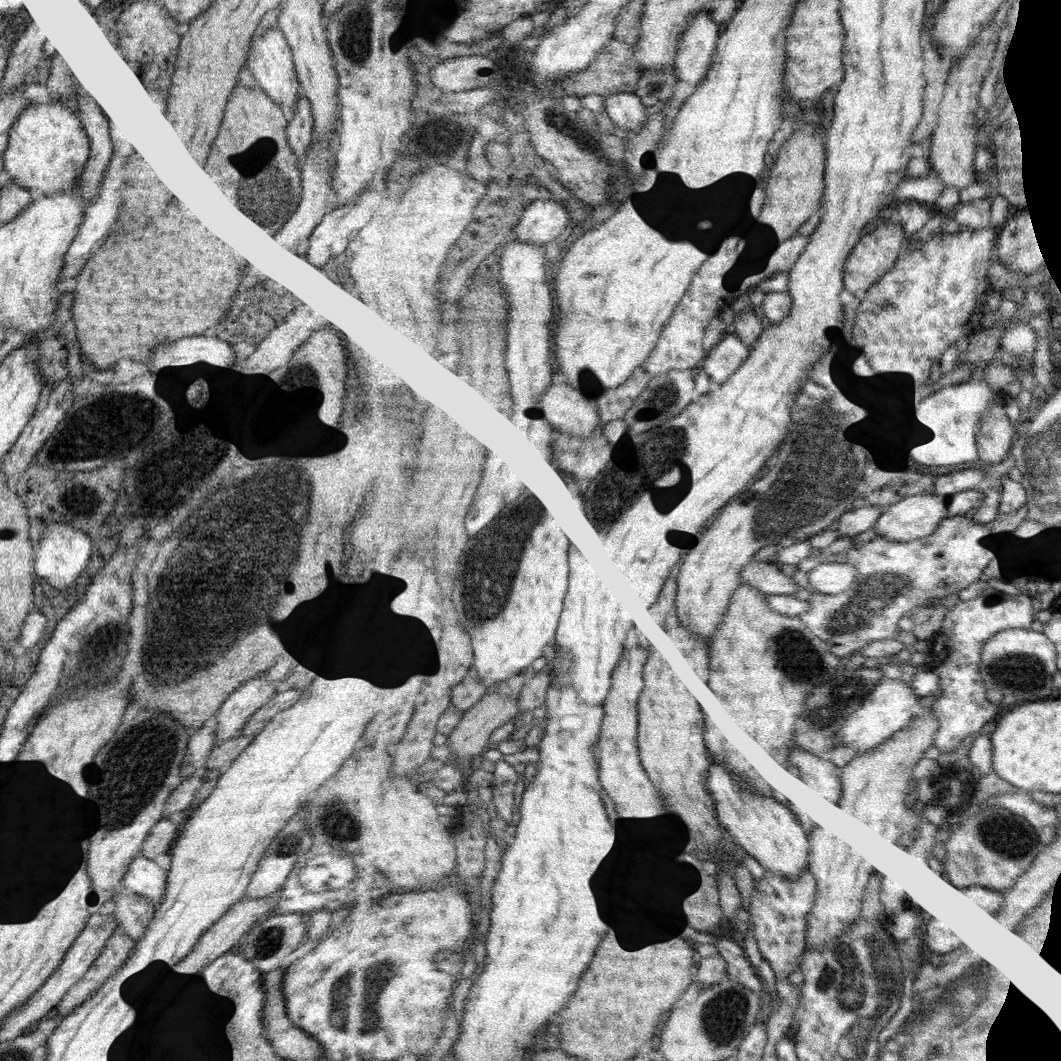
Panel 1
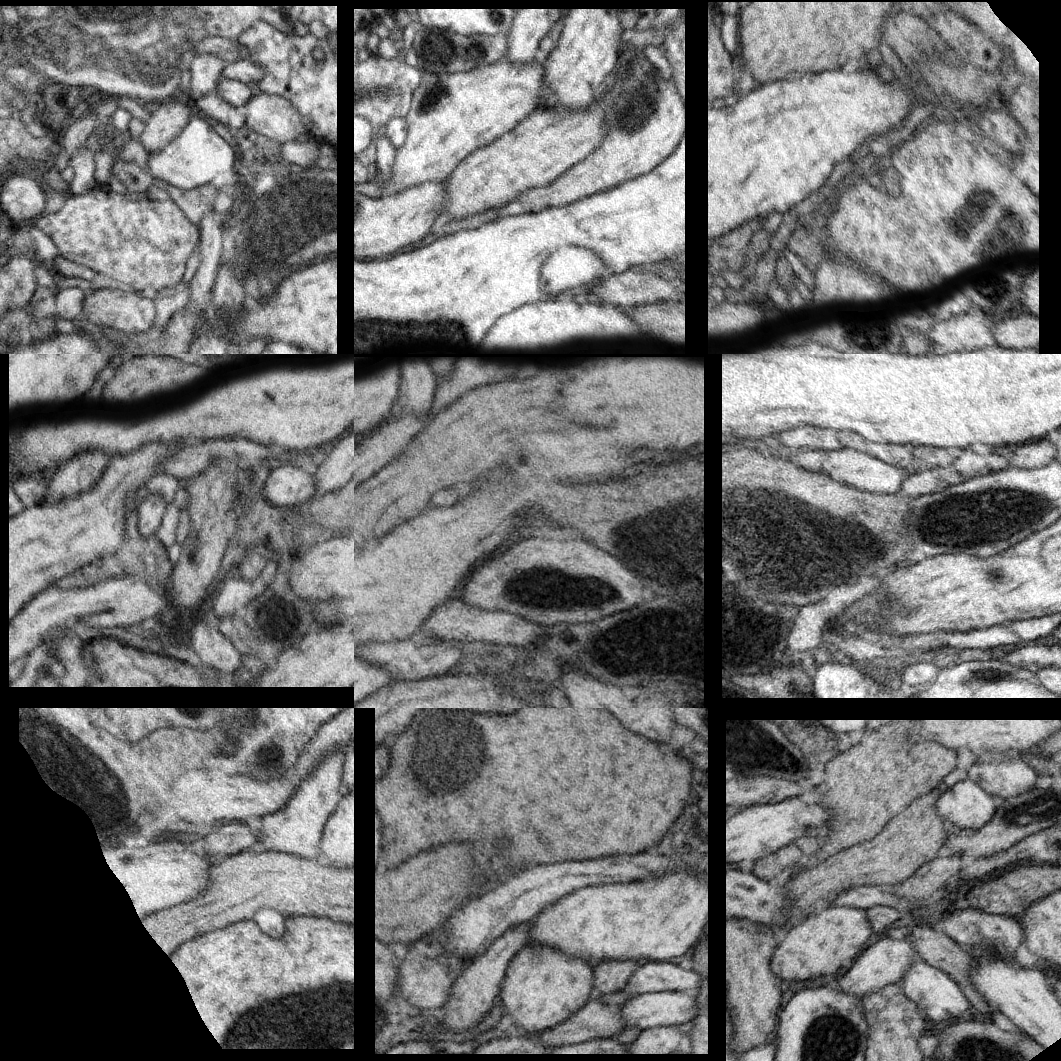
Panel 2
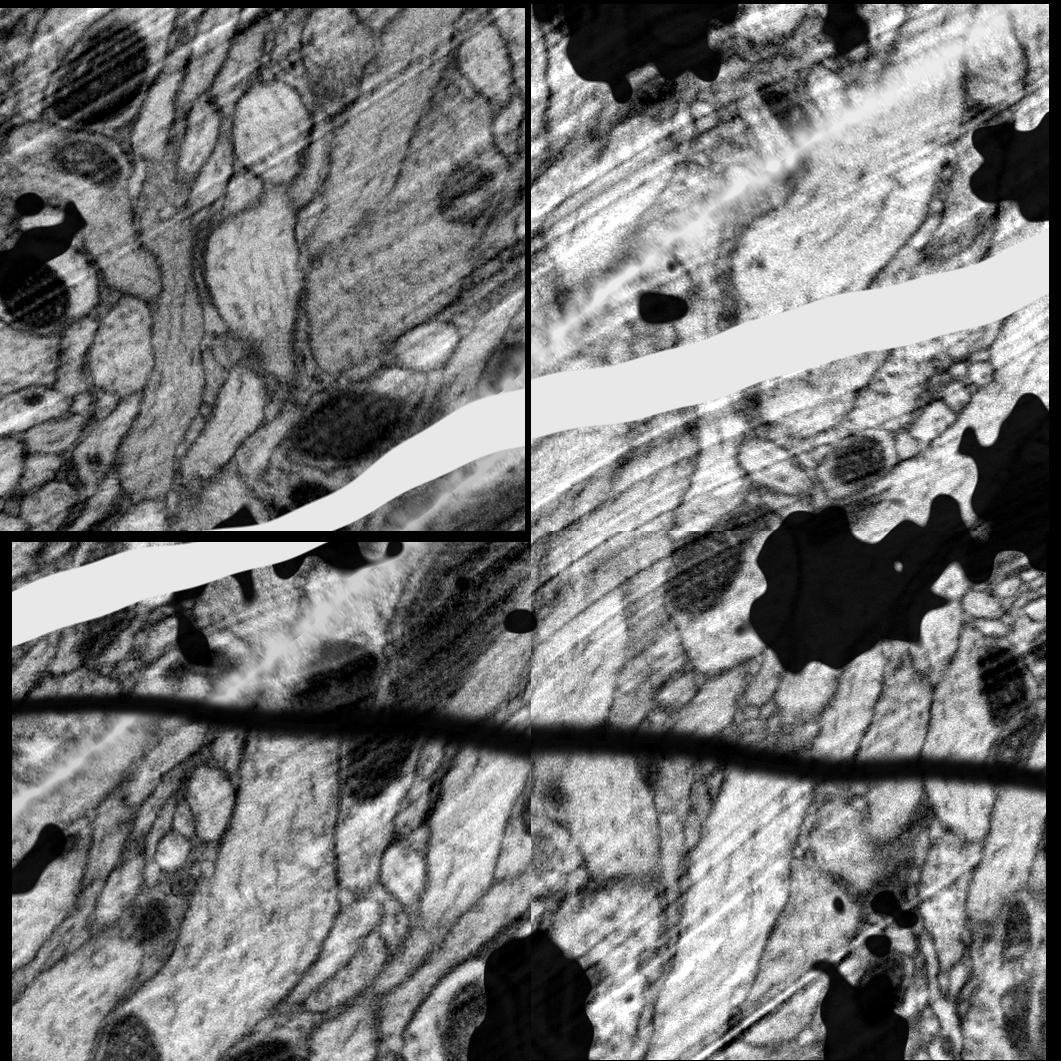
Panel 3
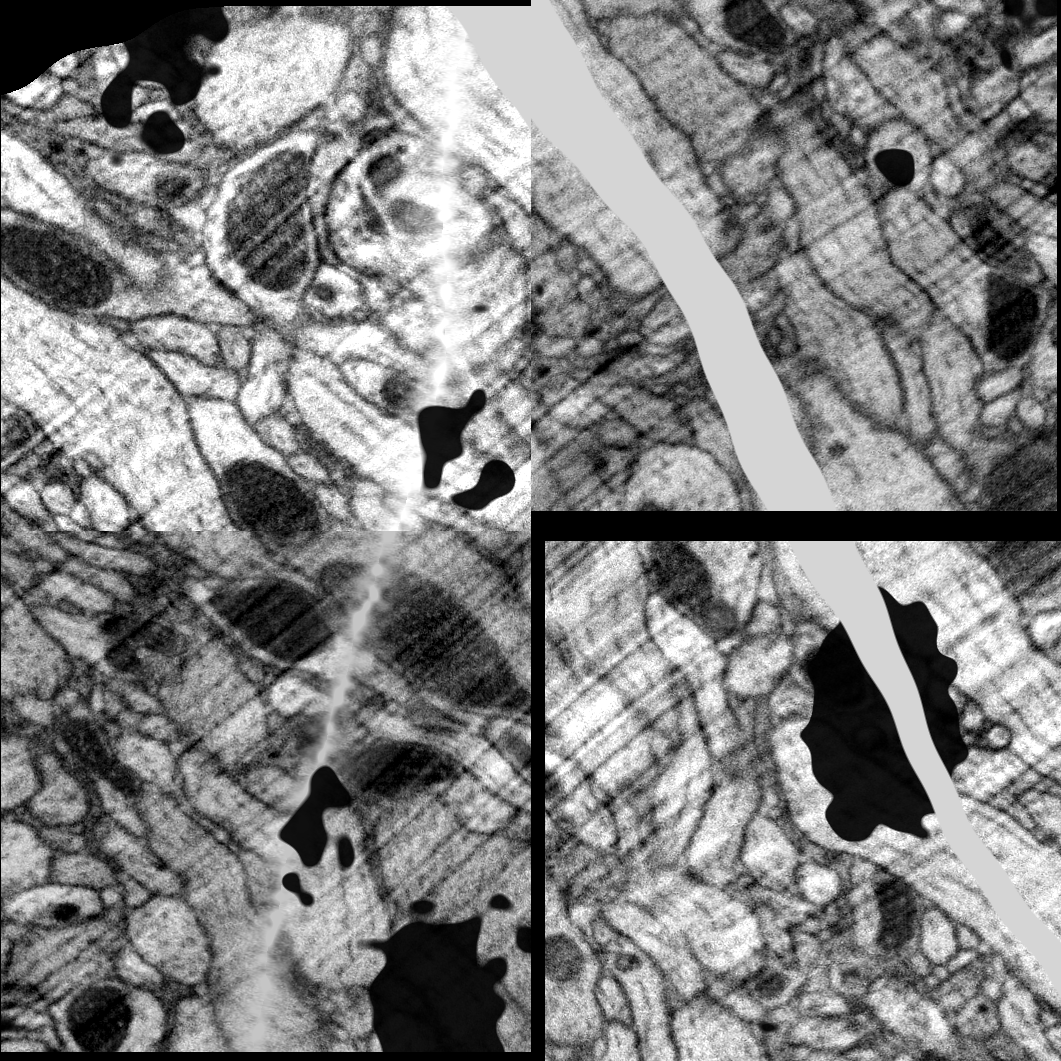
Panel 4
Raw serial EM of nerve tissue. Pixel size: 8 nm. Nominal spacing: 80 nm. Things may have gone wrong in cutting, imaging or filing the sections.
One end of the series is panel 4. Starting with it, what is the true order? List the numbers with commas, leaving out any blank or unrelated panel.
4, 3, 1, 2

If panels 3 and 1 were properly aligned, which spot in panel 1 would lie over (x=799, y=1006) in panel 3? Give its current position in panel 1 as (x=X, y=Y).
(x=633, y=1024)

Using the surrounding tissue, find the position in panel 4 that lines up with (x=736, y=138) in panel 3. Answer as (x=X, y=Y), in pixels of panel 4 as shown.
(x=827, y=920)

